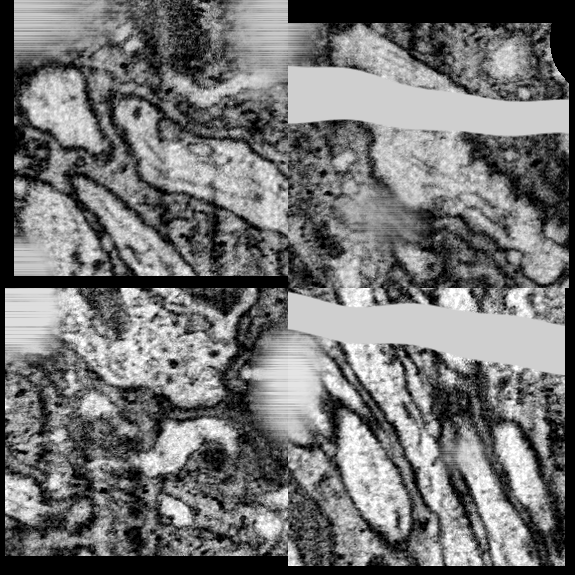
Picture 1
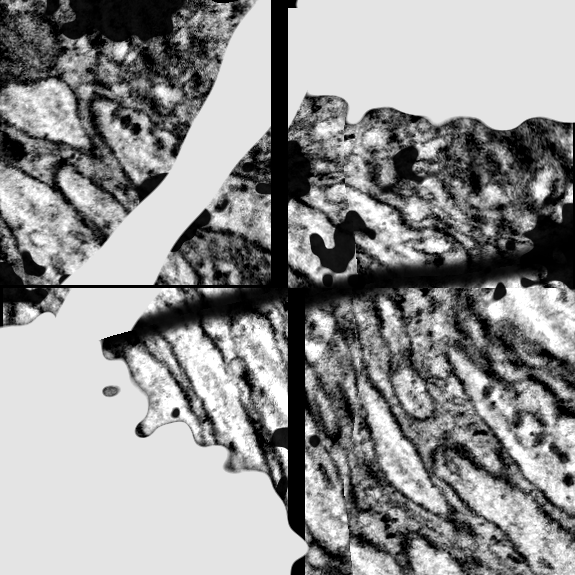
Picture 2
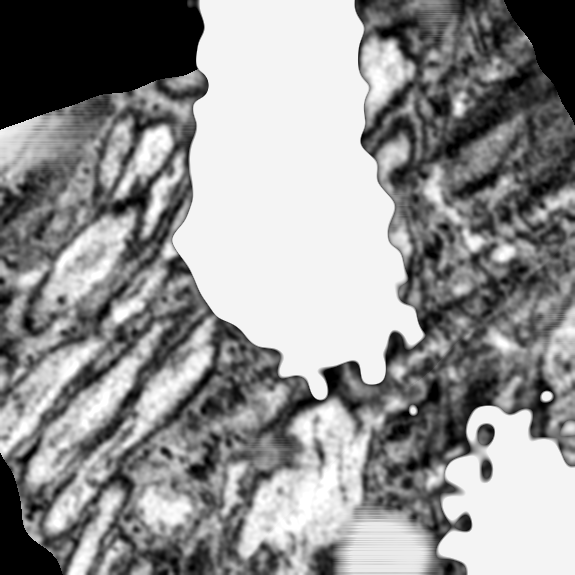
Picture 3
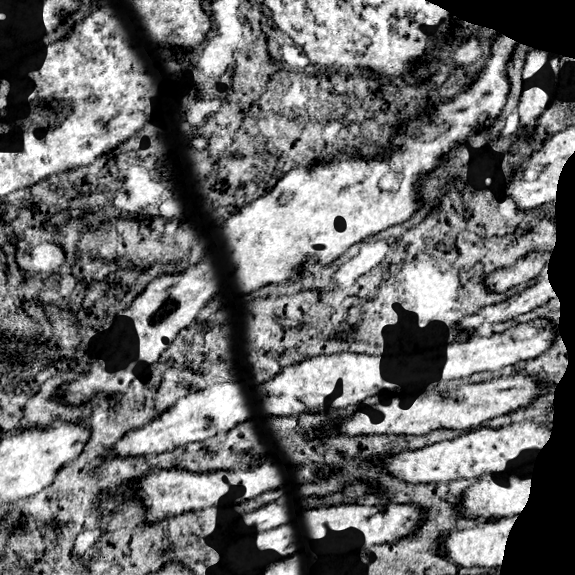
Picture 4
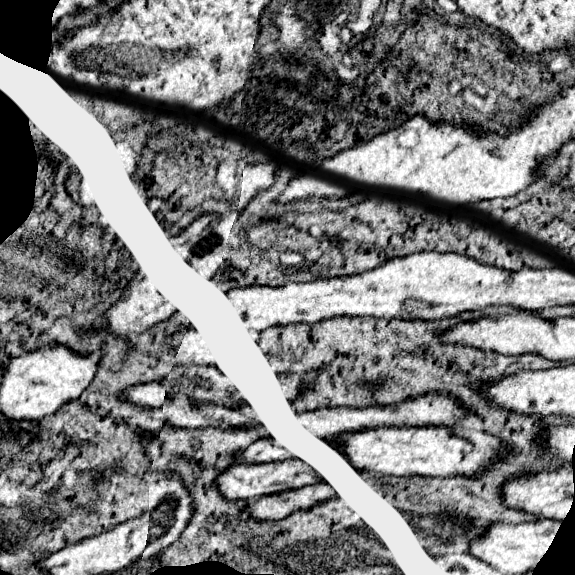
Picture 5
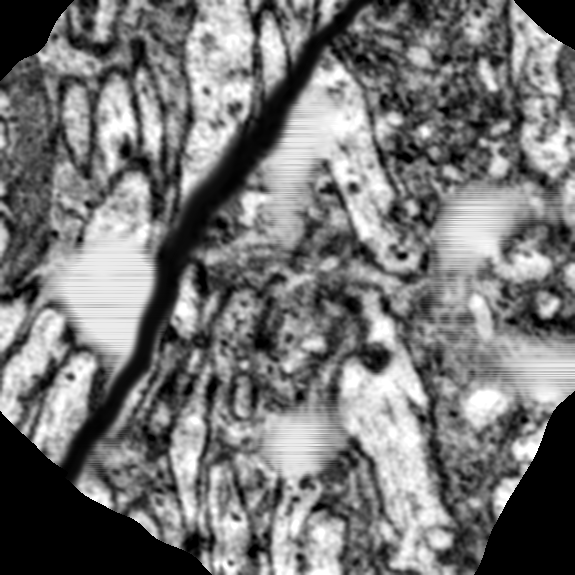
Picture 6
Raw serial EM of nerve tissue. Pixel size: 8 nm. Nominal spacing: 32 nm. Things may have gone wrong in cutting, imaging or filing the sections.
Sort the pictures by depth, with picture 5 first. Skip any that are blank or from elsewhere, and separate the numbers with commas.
5, 4, 3, 1, 6, 2

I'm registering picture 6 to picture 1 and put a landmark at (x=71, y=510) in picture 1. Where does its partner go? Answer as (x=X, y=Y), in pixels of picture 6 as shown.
(x=398, y=244)

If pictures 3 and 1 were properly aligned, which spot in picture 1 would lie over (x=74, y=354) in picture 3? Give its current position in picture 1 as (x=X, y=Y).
(x=457, y=547)

